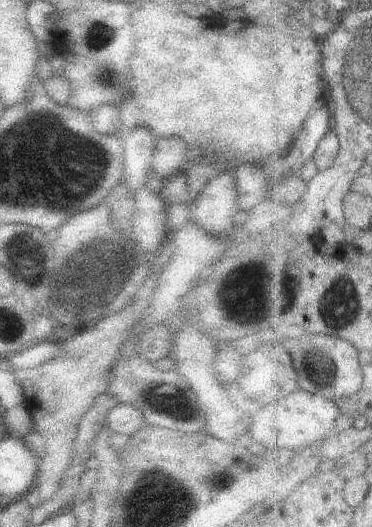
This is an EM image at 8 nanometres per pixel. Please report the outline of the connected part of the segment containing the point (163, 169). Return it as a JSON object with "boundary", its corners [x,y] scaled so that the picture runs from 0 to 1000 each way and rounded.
{"boundary":[[[476,258],[433,262],[411,292],[406,323],[446,345],[481,319],[497,319],[503,311],[497,300],[503,300],[503,277],[487,262]]]}

